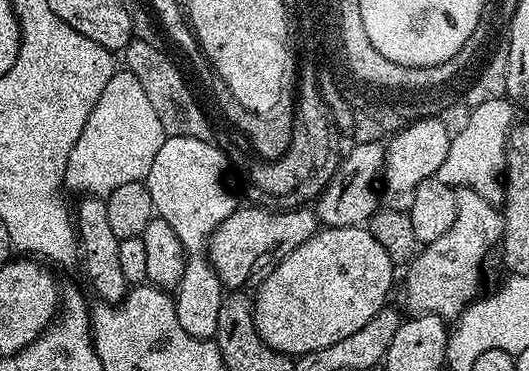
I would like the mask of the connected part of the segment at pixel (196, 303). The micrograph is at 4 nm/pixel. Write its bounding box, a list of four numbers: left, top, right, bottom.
[146,136,238,340]

